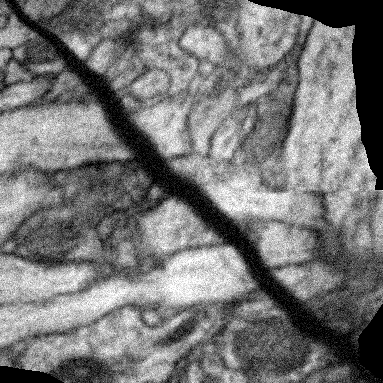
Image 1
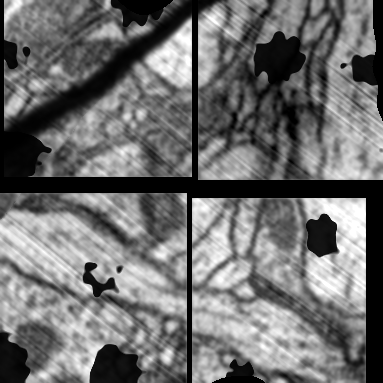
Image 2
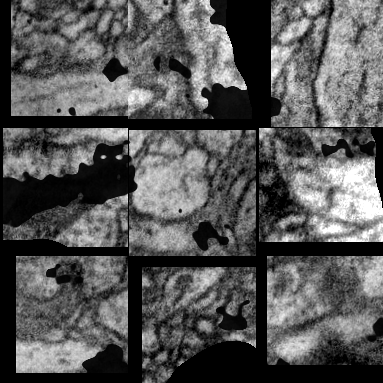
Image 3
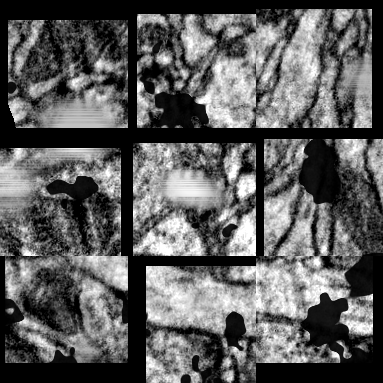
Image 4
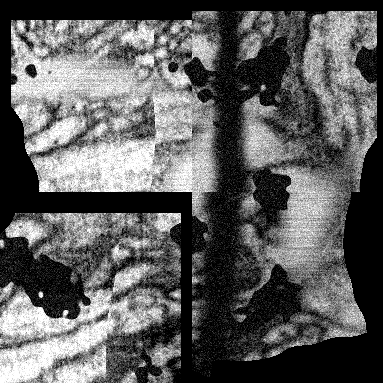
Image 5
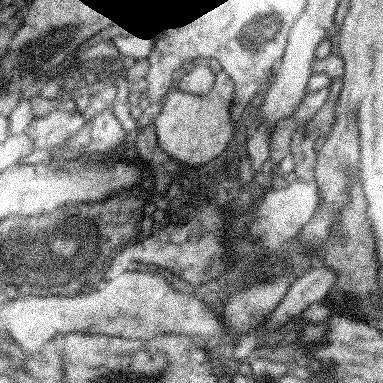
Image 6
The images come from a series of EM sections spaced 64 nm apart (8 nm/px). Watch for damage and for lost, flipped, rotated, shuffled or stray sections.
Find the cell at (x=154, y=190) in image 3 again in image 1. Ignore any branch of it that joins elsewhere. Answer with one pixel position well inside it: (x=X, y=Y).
(x=160, y=131)

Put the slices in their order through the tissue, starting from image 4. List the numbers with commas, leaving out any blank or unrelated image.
4, 2, 6, 3, 5, 1

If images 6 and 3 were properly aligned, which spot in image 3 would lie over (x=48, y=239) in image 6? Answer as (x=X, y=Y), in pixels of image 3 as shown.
(x=30, y=282)

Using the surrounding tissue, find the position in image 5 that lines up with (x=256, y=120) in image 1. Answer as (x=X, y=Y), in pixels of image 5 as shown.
(x=274, y=25)

